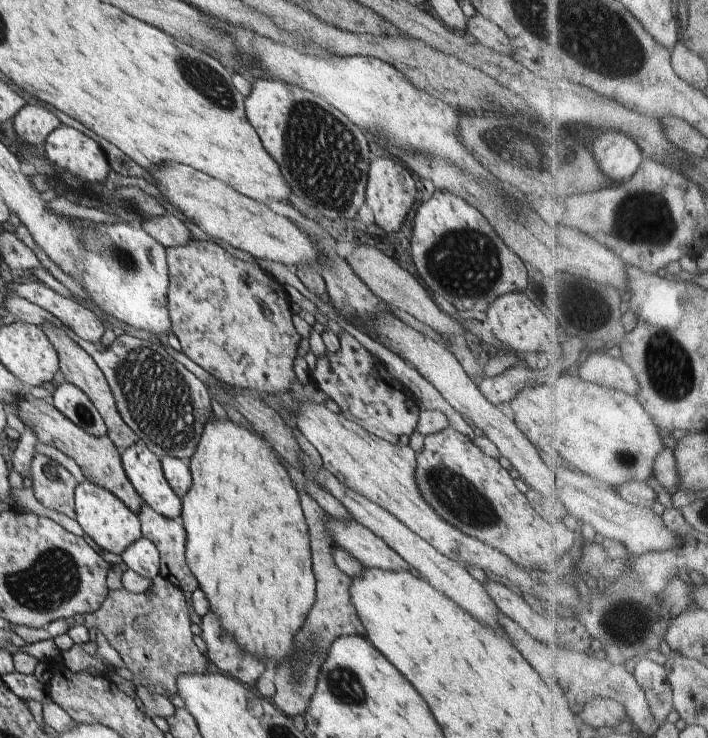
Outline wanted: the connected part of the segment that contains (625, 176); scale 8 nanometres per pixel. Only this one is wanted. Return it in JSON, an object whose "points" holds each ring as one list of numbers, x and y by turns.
{"points":[[604,132,594,142,593,153,600,168,617,183,625,183,645,164,645,150,633,138]]}

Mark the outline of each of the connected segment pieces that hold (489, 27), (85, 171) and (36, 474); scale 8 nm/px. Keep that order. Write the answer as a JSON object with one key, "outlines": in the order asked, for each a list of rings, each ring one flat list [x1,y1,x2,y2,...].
{"outlines":[[[478,12,467,19,466,35,476,38,479,43,494,51,512,56,513,46,508,35,494,21]],[[62,124,48,135,43,147,49,163,86,182,104,183,111,171,101,146,73,127]],[[38,453,31,460,33,495,47,509,76,519,75,488,79,483,68,470,45,454]]]}

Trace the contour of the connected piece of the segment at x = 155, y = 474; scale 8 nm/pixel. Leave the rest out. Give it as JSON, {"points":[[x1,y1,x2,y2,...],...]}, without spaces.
{"points":[[138,442,123,450,121,462,144,503,169,519,181,515,181,498,168,484,161,460,144,443]]}

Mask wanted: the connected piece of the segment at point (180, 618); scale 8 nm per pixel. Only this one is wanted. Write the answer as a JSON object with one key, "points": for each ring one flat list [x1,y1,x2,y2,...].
{"points":[[158,574,146,592,131,593,124,588,110,590,98,610,84,615,84,624,88,629,102,632,125,662,126,668,136,674,136,685,147,686,150,694,160,693,167,697,177,693,178,675,204,673,212,667,192,641,189,616,183,590]]}

